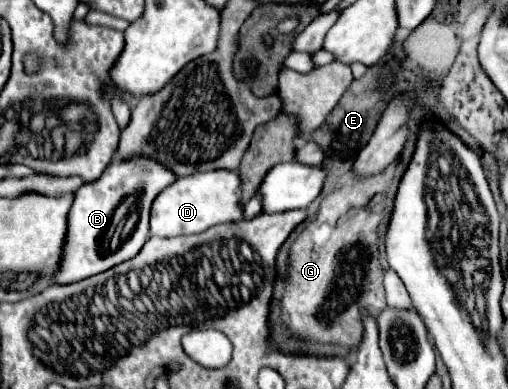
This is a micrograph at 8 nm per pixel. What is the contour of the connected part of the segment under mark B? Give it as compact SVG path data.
M132 159L132 163L110 163L104 171L104 175L96 183L86 183L74 193L74 203L68 213L68 235L62 245L62 259L58 263L54 283L56 285L70 285L72 281L80 281L86 277L92 277L100 271L106 271L122 261L132 259L140 247L148 241L148 215L150 205L156 199L156 195L174 183L176 177L172 171L166 171L166 167L160 167L158 163L144 163L144 159Z

